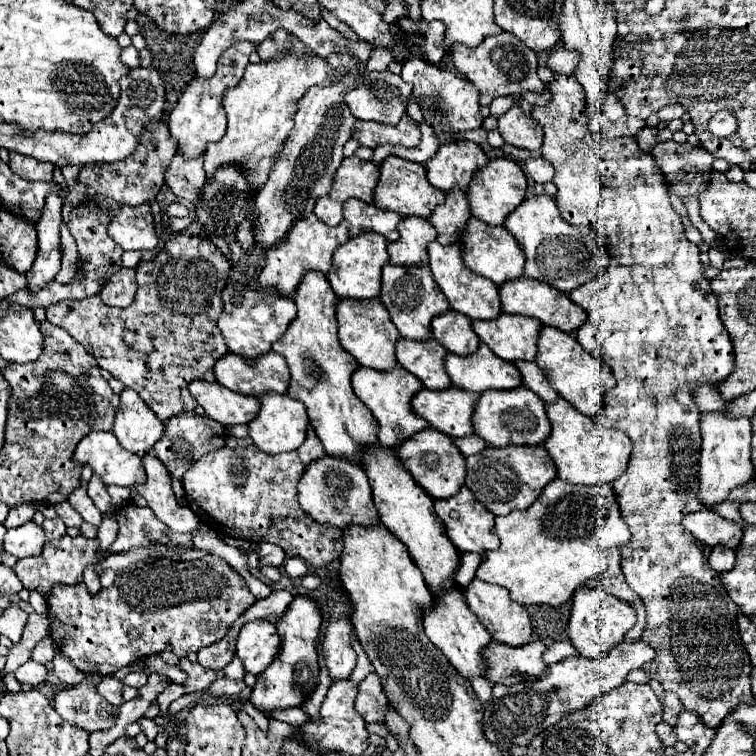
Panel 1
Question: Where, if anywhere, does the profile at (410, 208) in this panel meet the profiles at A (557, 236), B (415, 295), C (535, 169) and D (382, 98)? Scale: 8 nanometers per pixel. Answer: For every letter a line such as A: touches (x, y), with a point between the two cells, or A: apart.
A: apart
B: apart
C: apart
D: apart

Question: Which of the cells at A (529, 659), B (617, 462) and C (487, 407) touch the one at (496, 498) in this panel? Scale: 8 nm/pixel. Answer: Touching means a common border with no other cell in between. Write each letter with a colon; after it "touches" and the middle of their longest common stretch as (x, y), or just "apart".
A: apart
B: touches (550, 459)
C: touches (514, 445)

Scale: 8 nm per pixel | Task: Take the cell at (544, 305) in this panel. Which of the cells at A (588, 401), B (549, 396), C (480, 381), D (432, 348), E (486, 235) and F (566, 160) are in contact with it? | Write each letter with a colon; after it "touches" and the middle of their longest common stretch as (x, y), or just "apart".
A: touches (556, 329)
B: apart
C: apart
D: apart
E: touches (511, 279)
F: touches (581, 308)

